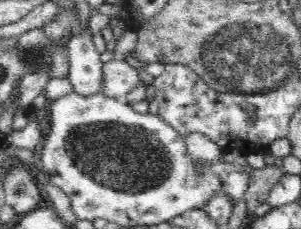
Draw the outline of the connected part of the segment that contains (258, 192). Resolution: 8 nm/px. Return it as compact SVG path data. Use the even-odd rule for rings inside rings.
M278 162L274 166L266 165L262 169L252 169L248 189L246 189L245 193L247 211L254 212L256 207L267 203L270 190L284 175L284 168Z

